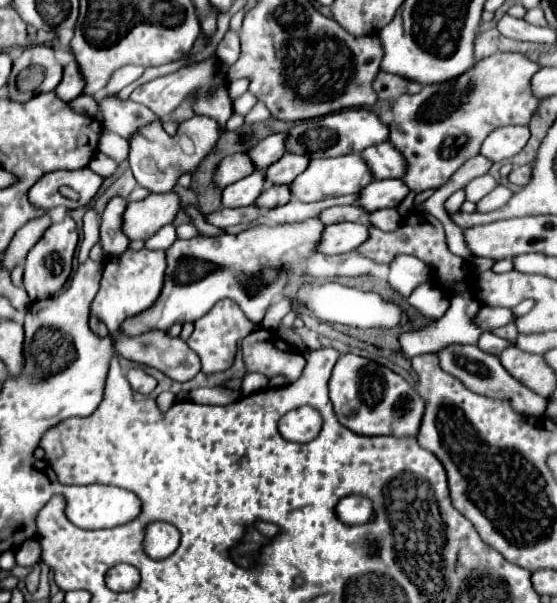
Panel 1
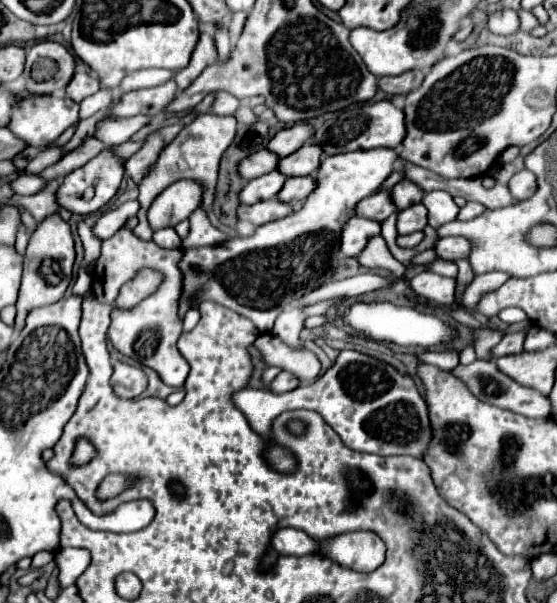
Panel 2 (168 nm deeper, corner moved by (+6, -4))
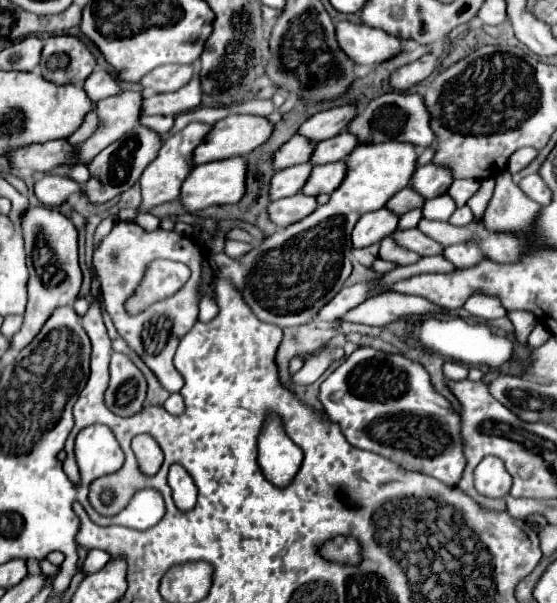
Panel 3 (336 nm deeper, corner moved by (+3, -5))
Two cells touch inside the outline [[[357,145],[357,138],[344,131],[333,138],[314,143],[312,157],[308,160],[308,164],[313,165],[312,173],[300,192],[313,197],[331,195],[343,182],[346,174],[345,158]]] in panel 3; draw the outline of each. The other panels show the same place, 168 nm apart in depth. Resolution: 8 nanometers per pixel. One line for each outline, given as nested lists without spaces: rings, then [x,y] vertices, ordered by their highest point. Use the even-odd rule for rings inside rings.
[[[342,131],[333,138],[314,143],[312,157],[309,157],[308,164],[319,166],[345,161],[357,145],[357,138],[354,138],[353,134]]]
[[[344,161],[313,166],[312,173],[300,192],[313,197],[320,194],[331,195],[341,185],[345,174],[346,164]]]

